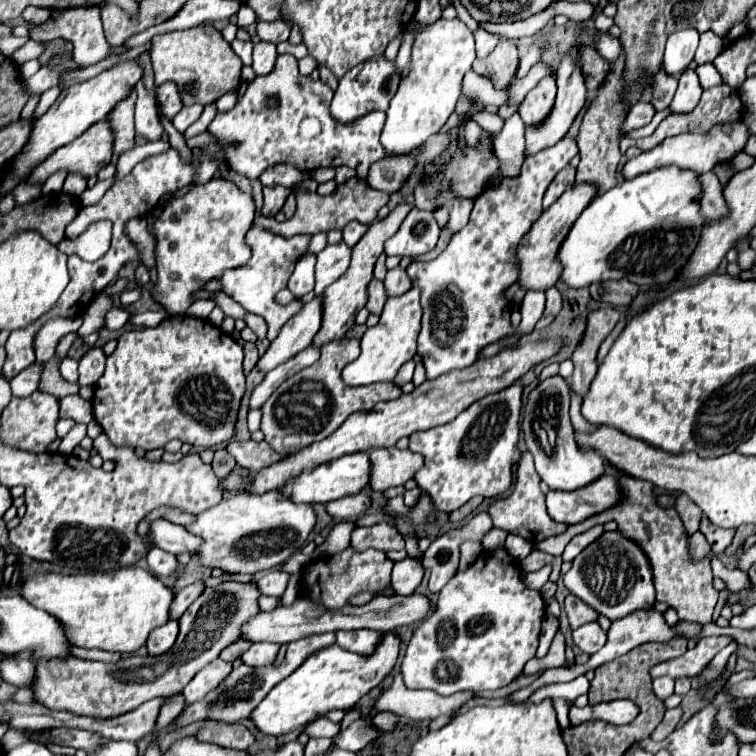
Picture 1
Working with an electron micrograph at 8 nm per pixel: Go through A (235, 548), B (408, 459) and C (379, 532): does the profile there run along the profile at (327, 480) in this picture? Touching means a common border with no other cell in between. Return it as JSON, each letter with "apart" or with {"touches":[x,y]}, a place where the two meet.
{"A":{"touches":[291,499]},"B":{"touches":[369,468]},"C":"apart"}

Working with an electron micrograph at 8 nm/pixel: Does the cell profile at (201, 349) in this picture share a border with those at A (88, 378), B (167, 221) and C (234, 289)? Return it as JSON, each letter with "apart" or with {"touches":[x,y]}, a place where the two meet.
{"A":{"touches":[103,372]},"B":{"touches":[177,314]},"C":"apart"}

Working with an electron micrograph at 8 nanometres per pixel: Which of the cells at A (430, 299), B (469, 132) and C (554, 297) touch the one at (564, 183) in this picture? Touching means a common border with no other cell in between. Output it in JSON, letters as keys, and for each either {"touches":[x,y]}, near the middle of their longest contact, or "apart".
{"A":{"touches":[549,185]},"B":"apart","C":"apart"}

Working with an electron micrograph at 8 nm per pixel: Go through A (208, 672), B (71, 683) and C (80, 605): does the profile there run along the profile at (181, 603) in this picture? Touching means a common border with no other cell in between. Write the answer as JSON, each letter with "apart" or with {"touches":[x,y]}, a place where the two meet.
{"A":"apart","B":{"touches":[190,604]},"C":{"touches":[170,606]}}

